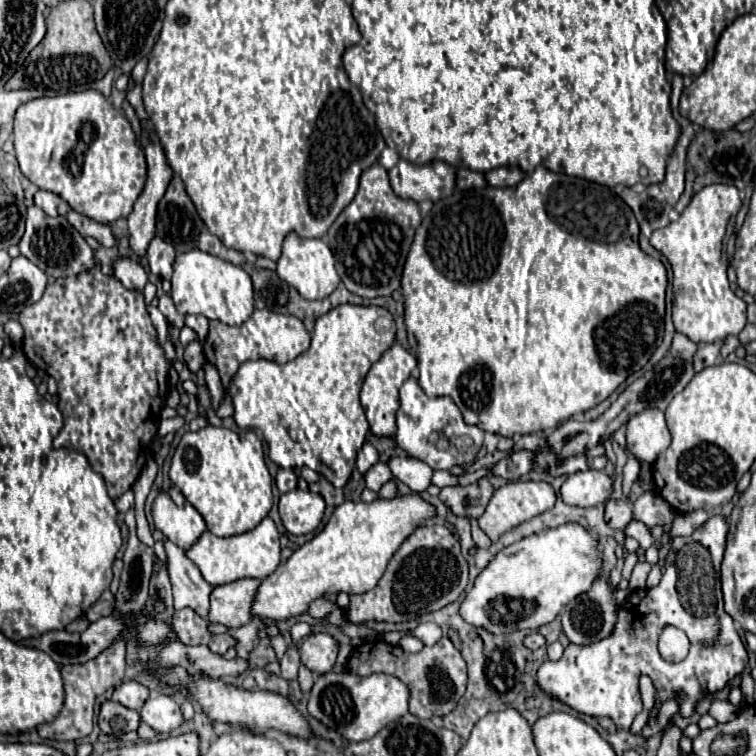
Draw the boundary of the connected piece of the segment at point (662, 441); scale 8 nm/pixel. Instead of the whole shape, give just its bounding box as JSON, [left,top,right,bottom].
[627,408,671,464]

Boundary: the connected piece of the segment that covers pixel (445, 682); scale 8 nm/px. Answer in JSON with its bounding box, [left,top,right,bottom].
[347,636,467,720]

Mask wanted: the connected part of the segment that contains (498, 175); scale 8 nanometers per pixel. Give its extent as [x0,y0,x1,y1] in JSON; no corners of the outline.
[485,168,509,186]

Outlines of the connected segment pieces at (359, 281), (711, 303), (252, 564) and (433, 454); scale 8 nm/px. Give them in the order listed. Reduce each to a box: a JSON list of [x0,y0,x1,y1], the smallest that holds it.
[[327,162,421,298],[651,184,747,344],[185,518,281,586],[395,376,483,470]]

